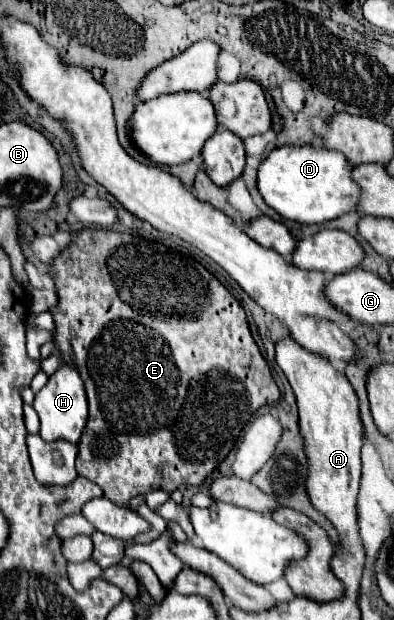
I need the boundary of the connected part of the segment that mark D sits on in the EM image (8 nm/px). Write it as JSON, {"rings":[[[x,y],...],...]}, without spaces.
{"rings":[[[317,144],[279,146],[263,160],[257,174],[259,192],[265,202],[283,218],[301,224],[323,224],[357,210],[357,186],[349,178],[353,166],[341,152],[325,150]]]}

